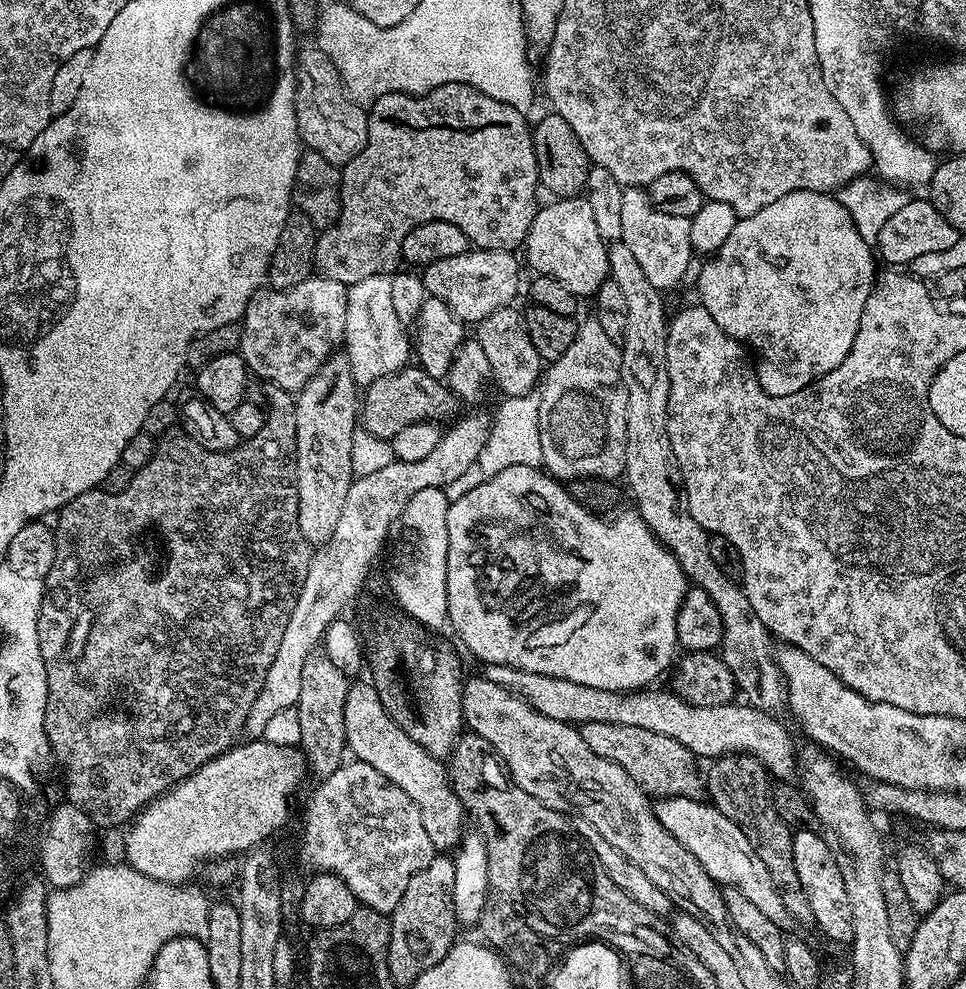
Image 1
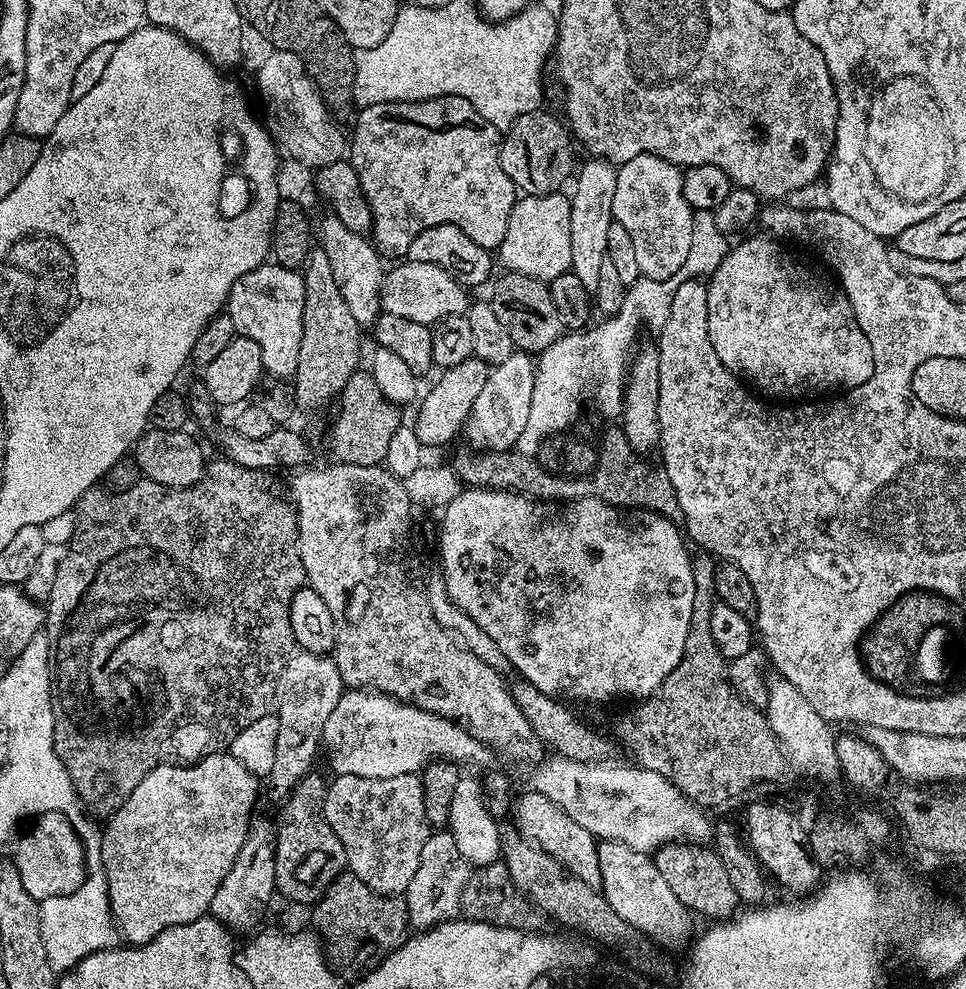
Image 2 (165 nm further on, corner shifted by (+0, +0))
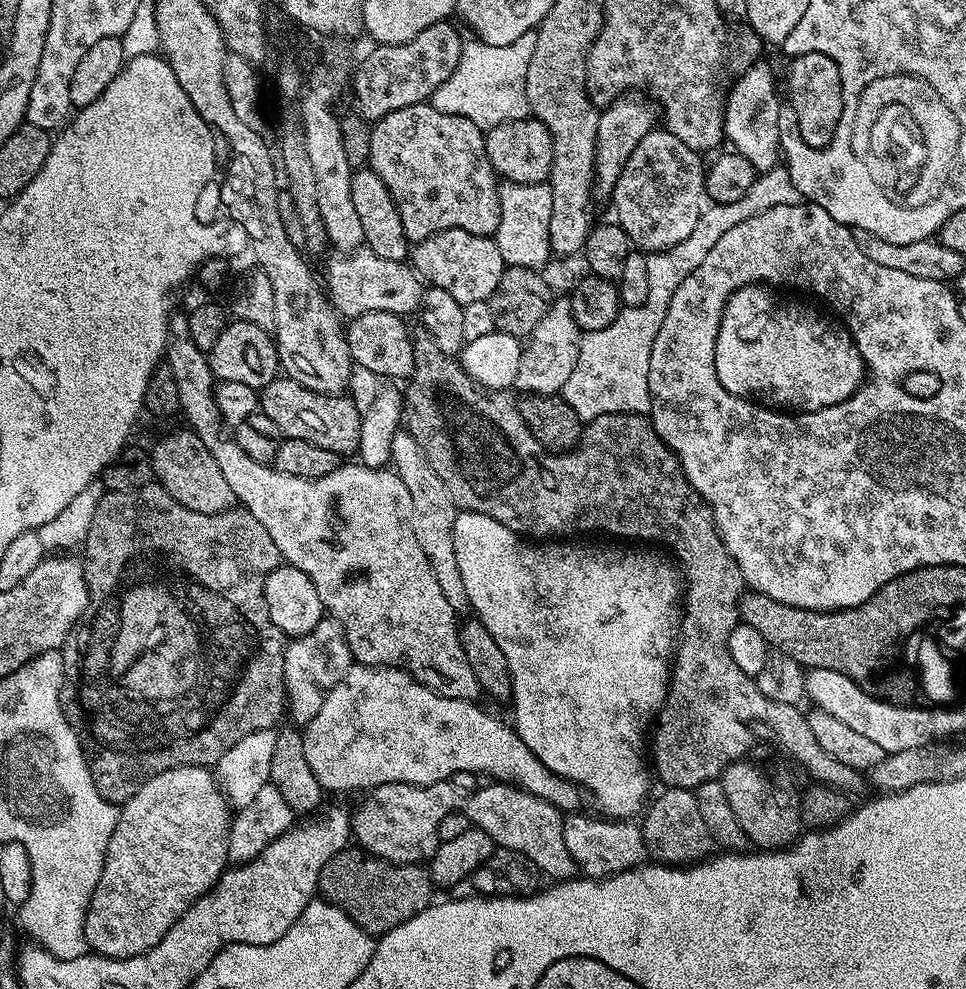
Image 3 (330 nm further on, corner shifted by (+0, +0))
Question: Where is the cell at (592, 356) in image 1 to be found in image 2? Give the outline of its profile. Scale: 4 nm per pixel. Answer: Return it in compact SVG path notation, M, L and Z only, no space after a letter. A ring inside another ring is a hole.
M599 158L585 159L585 164L579 165L574 176L576 189L570 192L572 205L570 206L570 262L571 271L578 274L582 286L586 290L595 294L598 290L598 274L602 271L602 262L608 258L606 250L606 238L610 236L610 226L614 223L612 218L612 207L614 206L614 186L616 185L617 165L609 164L607 160Z

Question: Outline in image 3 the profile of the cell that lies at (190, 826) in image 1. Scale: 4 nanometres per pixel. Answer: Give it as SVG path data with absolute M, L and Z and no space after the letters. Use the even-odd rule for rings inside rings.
M178 766L162 774L154 774L154 778L145 782L123 804L119 814L106 850L104 869L86 910L83 939L95 955L109 956L115 960L134 958L153 948L164 937L166 930L178 922L184 911L218 883L230 864L230 805L215 775L208 768Z

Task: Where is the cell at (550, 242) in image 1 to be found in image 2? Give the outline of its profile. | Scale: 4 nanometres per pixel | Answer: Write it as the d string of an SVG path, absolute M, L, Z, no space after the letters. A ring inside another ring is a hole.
M563 191L545 196L521 195L514 210L510 210L510 226L506 226L506 238L498 249L498 260L509 272L521 272L530 278L545 282L569 271L570 262L570 206L571 199Z

